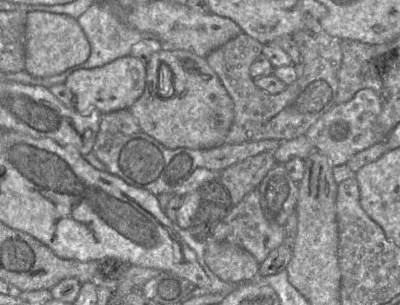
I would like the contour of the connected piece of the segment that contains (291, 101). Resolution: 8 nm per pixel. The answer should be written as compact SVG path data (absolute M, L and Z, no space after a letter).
M241 33L206 56L207 63L217 74L234 105L234 120L223 144L239 144L261 140L288 141L306 131L336 103L338 71L342 62L340 40L334 39L321 54L308 64L302 64L295 82L277 94L258 88L250 75L250 67L262 54L258 40Z

